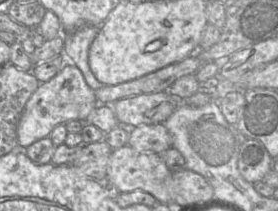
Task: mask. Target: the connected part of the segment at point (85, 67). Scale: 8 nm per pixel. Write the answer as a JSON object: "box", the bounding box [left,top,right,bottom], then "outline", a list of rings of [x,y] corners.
{"box":[63,25,103,91],"outline":[[[84,25],[73,32],[64,32],[63,55],[67,62],[74,64],[83,74],[88,86],[94,91],[101,88],[103,84],[99,82],[92,73],[89,63],[89,48],[99,33],[100,26]]]}

